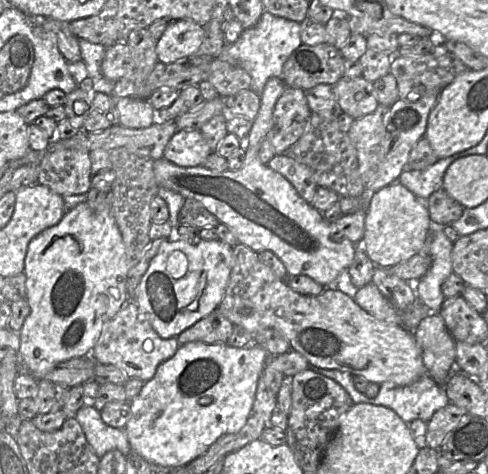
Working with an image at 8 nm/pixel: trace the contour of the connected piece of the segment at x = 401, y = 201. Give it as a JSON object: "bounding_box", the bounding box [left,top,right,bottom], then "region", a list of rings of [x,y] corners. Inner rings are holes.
{"bounding_box":[360,182,431,268],"region":[[[399,182],[368,196],[365,231],[360,244],[376,266],[387,268],[402,263],[425,249],[431,226],[426,202]]]}

